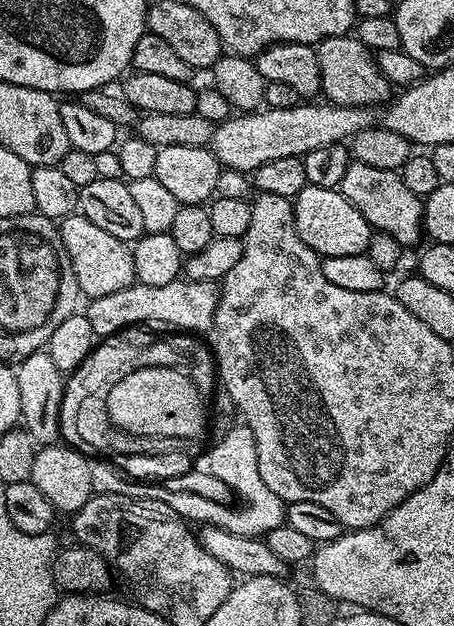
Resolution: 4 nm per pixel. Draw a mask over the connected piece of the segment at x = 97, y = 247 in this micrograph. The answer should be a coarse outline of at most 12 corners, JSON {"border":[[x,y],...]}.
{"border":[[80,211],[60,218],[86,298],[135,281],[132,248]]}

